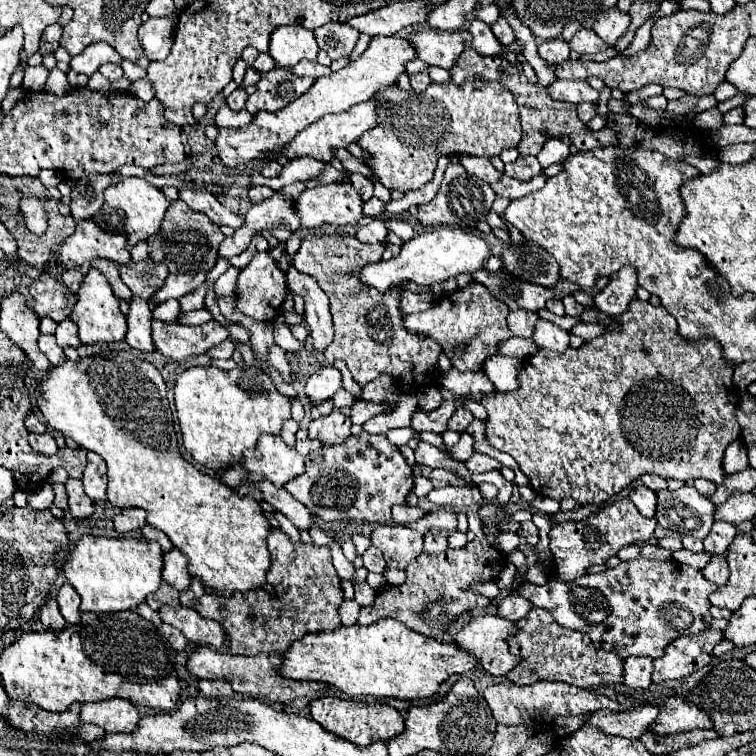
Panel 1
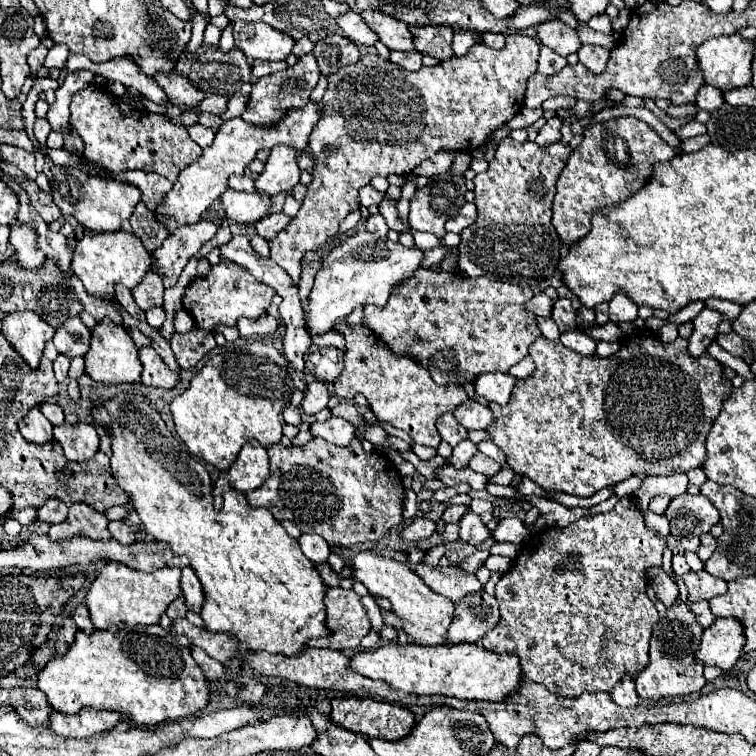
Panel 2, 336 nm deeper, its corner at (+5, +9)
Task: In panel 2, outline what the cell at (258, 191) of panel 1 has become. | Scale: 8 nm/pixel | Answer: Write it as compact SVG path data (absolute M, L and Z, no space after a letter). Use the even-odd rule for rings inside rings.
M240 174L240 176L232 176L228 180L228 186L232 190L238 190L238 192L256 192L256 186L254 186L254 180L246 174Z

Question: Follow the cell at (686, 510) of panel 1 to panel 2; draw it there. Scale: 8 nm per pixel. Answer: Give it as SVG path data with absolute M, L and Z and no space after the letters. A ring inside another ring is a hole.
M702 494L676 496L666 508L664 516L670 520L672 536L700 536L710 532L712 524L720 520L716 506Z

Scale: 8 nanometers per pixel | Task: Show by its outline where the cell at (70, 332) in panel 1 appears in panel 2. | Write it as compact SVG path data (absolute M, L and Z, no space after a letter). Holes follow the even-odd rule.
M78 316L68 318L56 328L54 344L64 356L84 356L90 348L90 330L82 324Z

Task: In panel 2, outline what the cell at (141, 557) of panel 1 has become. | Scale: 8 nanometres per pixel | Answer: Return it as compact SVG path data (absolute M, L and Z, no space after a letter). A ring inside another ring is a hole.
M106 562L98 572L86 594L86 606L90 610L90 620L96 628L108 630L126 622L136 624L156 624L160 614L166 612L168 604L180 596L180 568L160 568L154 572L132 570L126 564Z

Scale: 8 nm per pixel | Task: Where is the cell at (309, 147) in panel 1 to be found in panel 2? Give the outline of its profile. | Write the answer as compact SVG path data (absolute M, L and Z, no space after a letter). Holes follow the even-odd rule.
M278 144L270 150L270 156L266 160L266 168L256 180L258 192L266 192L270 196L276 196L282 190L292 190L300 180L300 168L298 168L298 150L288 148L286 144Z

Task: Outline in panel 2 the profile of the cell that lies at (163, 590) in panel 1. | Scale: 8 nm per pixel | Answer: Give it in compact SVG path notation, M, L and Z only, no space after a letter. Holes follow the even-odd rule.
M178 596L170 606L168 606L168 610L166 610L166 614L168 614L168 618L170 620L176 620L176 618L182 618L182 616L186 616L186 604L184 604L184 598L182 596Z

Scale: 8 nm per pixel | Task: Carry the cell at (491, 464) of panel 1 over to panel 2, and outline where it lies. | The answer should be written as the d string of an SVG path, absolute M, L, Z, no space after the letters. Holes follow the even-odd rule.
M476 452L476 454L472 456L472 460L470 460L470 468L472 468L474 472L480 472L480 474L490 476L490 474L496 474L496 472L500 470L500 464L494 462L492 458L484 456L482 452Z

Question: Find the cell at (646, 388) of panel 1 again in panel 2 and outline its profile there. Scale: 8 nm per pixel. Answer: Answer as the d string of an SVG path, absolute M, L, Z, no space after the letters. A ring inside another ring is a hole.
M636 330L634 334L628 334L626 338L620 340L620 350L608 358L600 358L600 356L582 356L570 348L566 348L562 342L552 342L546 336L538 336L532 346L530 346L530 358L536 364L536 372L532 372L532 376L528 376L528 380L518 380L514 390L512 390L512 402L500 406L500 404L488 404L492 414L494 414L494 422L492 428L488 428L486 432L490 434L490 440L500 446L506 454L508 466L516 472L516 474L526 474L530 480L534 480L540 488L544 490L560 490L566 494L574 494L574 496L594 496L596 492L600 492L602 488L610 488L630 476L638 476L638 474L674 474L674 472L688 472L690 468L700 468L706 460L706 436L716 420L716 416L722 410L724 400L732 394L732 380L724 376L722 372L722 364L712 358L708 352L704 352L702 356L694 358L688 352L688 340L686 338L676 338L674 342L662 342L658 338L656 332L652 330Z

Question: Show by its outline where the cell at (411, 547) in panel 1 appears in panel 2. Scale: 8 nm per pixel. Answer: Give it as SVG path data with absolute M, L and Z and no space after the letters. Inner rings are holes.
M422 516L422 518L414 518L408 526L400 528L398 536L400 536L400 540L404 540L404 542L416 542L416 540L428 538L434 530L436 530L436 524L434 524L432 520L428 520L428 518Z

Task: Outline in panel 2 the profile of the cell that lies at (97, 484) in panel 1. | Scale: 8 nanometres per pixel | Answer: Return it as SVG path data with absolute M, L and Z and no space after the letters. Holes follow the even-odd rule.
M82 422L56 426L54 440L62 444L64 456L72 462L90 460L100 446L100 438L94 424L82 424Z

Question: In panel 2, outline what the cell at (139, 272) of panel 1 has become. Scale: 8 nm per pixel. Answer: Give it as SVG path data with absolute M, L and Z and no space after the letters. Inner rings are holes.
M150 266L150 270L144 274L144 280L132 290L136 304L142 310L148 310L152 306L162 306L164 296L164 284L160 280L160 274L156 272L156 266Z

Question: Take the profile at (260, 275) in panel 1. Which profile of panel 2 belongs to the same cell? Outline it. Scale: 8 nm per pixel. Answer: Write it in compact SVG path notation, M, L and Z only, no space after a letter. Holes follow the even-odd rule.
M220 260L218 266L212 266L206 278L194 280L184 292L184 310L194 318L198 328L212 330L218 324L234 326L238 318L260 318L268 312L276 290L268 284L256 280L248 270L232 264L230 260Z

